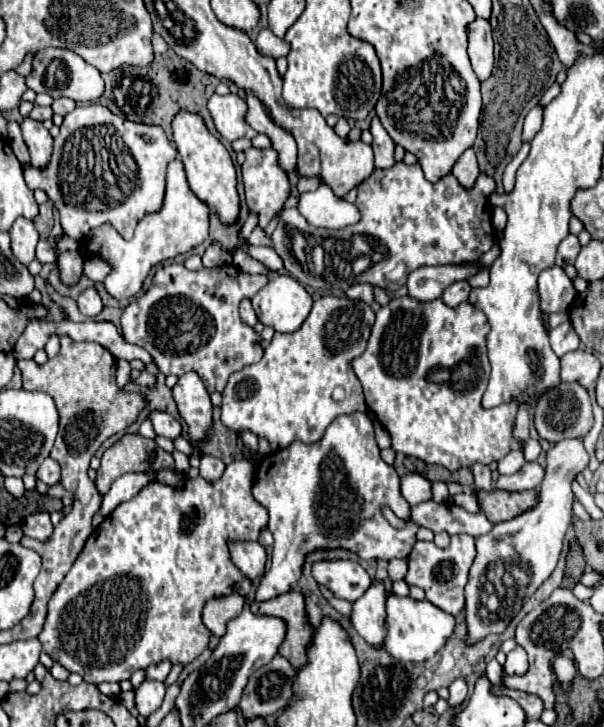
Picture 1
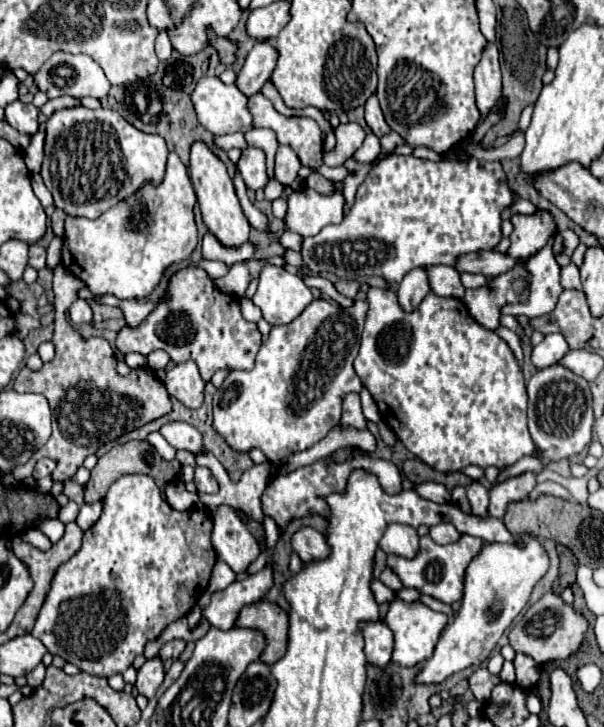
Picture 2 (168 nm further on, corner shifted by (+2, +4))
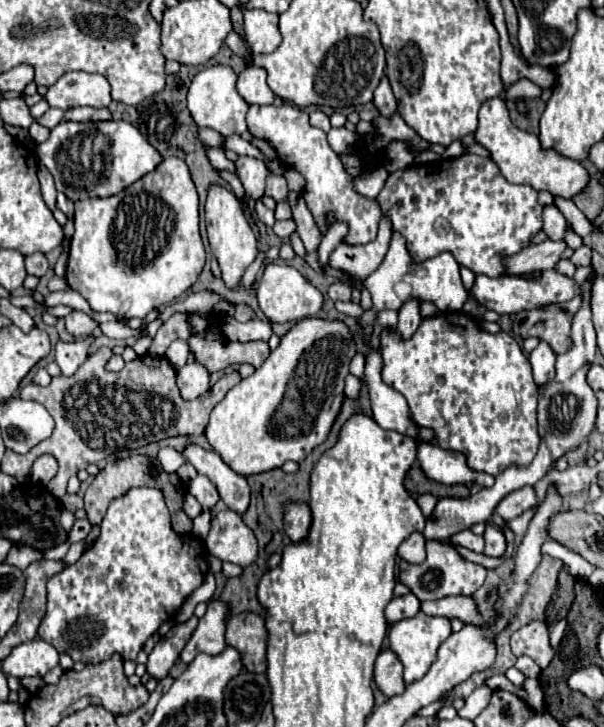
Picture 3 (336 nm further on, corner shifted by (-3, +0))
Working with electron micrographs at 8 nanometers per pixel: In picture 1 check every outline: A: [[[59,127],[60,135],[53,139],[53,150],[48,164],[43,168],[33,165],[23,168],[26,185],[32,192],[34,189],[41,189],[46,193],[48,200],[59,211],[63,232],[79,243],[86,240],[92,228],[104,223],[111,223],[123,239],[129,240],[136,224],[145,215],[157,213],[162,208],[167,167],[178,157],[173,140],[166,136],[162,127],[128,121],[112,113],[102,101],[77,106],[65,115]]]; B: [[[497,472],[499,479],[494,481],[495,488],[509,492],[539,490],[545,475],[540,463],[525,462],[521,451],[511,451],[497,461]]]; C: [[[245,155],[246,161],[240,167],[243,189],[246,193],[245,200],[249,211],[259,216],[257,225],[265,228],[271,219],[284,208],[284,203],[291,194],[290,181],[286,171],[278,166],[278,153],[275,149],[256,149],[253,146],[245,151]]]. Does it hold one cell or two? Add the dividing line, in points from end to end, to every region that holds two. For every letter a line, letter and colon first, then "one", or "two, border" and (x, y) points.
A: one
B: two, border (525, 462), (512, 474), (499, 476)
C: one

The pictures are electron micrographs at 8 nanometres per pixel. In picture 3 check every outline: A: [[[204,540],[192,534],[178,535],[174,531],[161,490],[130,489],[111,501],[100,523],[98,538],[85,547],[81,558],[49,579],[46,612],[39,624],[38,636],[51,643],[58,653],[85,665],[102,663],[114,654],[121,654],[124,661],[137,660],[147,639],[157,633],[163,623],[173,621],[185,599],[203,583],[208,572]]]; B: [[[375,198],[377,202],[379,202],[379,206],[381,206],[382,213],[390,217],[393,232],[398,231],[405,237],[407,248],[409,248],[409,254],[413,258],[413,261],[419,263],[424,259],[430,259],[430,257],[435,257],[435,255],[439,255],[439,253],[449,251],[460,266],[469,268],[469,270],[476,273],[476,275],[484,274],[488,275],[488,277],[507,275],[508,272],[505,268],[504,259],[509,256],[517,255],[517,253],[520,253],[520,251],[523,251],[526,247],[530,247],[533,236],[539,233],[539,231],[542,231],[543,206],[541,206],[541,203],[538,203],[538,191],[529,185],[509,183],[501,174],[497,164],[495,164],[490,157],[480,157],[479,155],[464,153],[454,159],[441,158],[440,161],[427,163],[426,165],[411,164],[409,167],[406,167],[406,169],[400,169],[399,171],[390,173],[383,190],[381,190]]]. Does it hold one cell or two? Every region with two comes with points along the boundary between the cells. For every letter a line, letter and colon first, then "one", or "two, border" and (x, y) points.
A: one
B: one

